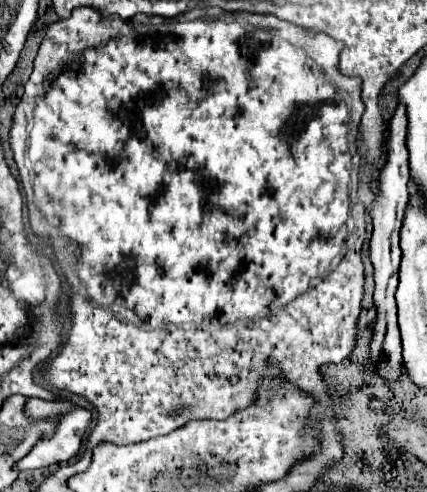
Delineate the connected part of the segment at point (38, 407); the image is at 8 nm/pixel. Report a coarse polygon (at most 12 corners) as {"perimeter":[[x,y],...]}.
{"perimeter":[[29,398],[35,418],[59,412],[55,436],[41,440],[19,470],[65,464],[79,454],[89,410],[71,402]]}

